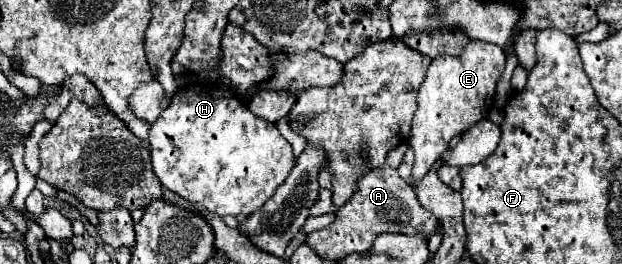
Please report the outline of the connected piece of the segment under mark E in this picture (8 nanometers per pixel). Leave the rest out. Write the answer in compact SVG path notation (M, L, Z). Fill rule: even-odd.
M482 40L468 42L462 56L438 56L430 62L426 78L418 88L418 110L414 114L408 138L408 144L414 152L412 180L418 180L434 166L438 156L448 148L456 134L462 134L474 122L488 116L504 62L506 56L502 48Z

